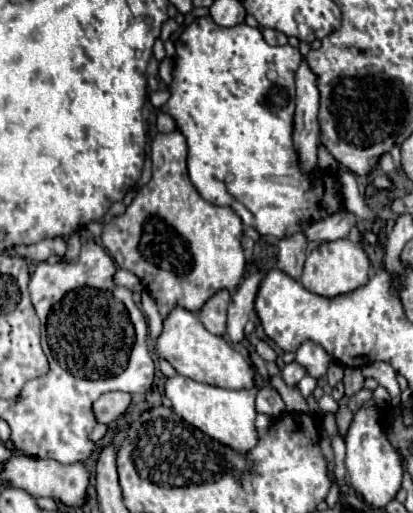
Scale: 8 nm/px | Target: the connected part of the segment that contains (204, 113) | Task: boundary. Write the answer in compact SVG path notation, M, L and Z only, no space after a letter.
M210 16L196 18L184 28L176 40L176 60L172 70L170 98L160 108L164 114L172 114L176 128L188 142L188 174L200 196L216 206L240 208L238 200L228 194L226 184L214 176L214 162L206 156L206 150L214 146L212 136L220 132L218 114L224 100L236 94L254 94L254 98L278 116L286 128L292 128L294 116L294 74L302 62L298 48L270 46L264 42L258 28L238 24L222 28L212 22Z

